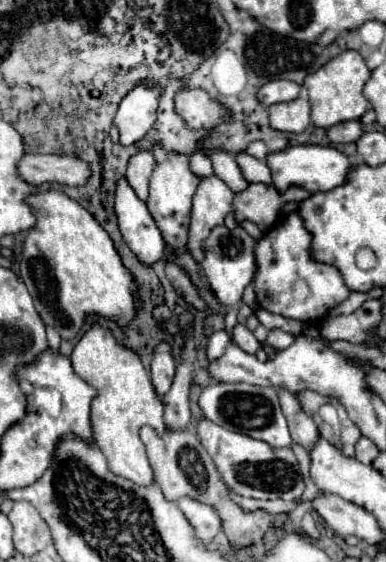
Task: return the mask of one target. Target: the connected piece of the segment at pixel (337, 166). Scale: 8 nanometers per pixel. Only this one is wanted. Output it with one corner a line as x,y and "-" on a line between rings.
305,144
305,146
289,146
287,150
273,152
267,156
267,166
273,176
273,186
277,192
285,192
289,186
299,186
309,190
311,194
315,192
327,192
333,188
339,188
347,182
347,174
351,170
351,160
343,152
335,148
323,148
317,144

